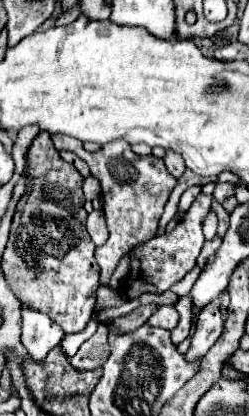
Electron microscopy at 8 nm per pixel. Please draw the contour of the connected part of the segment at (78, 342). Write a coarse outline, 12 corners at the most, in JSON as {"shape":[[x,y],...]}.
{"shape":[[97,315],[81,333],[65,335],[61,341],[63,353],[73,357],[77,349],[97,331]]}

